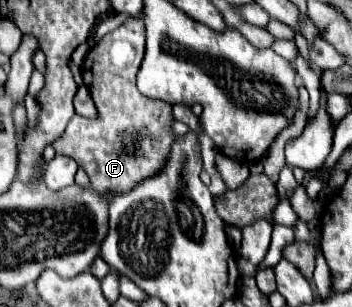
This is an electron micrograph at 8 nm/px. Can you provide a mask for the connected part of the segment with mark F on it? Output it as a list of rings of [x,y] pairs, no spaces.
[[[129,17],[121,27],[117,27],[113,33],[105,35],[85,57],[81,65],[83,81],[87,83],[91,97],[97,105],[99,117],[97,119],[85,119],[75,115],[65,133],[53,141],[53,147],[59,155],[73,157],[81,167],[85,167],[91,187],[99,193],[103,191],[115,191],[123,193],[133,187],[133,183],[139,183],[139,179],[145,179],[147,175],[155,175],[159,167],[163,167],[163,159],[167,155],[167,147],[171,147],[171,139],[175,139],[173,133],[169,133],[169,125],[173,121],[171,117],[171,105],[159,99],[149,99],[139,93],[135,85],[135,75],[139,71],[139,63],[143,59],[145,51],[145,23],[141,17]]]

